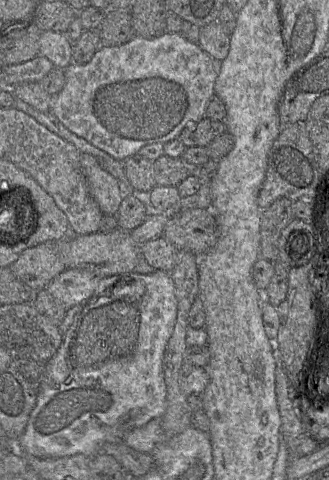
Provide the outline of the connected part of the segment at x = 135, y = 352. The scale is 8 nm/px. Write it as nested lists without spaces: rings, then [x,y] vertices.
[[[155,270],[150,274],[130,272],[101,278],[94,294],[84,302],[72,325],[63,335],[61,345],[46,364],[38,390],[37,402],[30,413],[25,431],[18,439],[18,452],[39,458],[59,458],[83,454],[88,458],[100,453],[104,443],[123,443],[124,438],[134,429],[147,424],[154,418],[162,417],[166,410],[167,389],[163,373],[163,357],[166,346],[174,331],[177,319],[177,298],[170,272]]]

